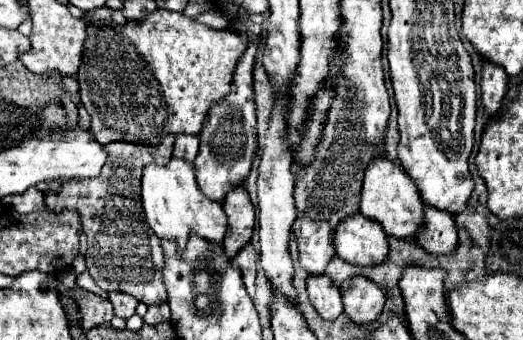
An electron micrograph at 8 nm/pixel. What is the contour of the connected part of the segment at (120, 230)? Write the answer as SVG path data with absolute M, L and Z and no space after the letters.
M167 136L159 146L109 142L103 146L107 160L99 178L79 180L71 186L61 186L59 192L45 194L45 204L53 212L77 210L81 214L83 232L87 236L85 262L95 284L105 292L117 290L131 294L147 306L167 302L167 290L163 284L163 250L159 238L149 230L141 206L141 176L149 164L165 166L171 160L173 144L175 136Z

